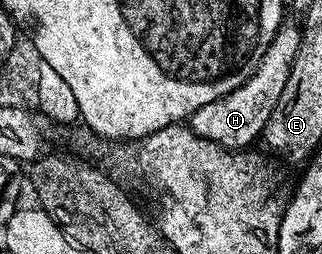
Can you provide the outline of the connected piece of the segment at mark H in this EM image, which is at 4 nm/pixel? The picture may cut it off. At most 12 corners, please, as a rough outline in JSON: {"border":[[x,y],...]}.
{"border":[[284,22],[237,90],[201,106],[189,126],[247,150],[289,82],[303,45]]}

